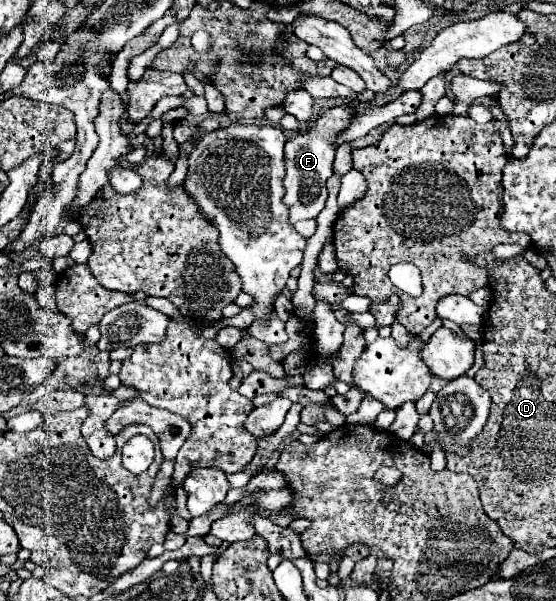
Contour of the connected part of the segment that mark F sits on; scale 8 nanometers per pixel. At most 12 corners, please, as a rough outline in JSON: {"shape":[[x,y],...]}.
{"shape":[[354,105],[330,107],[286,141],[290,221],[328,197],[336,139]]}

